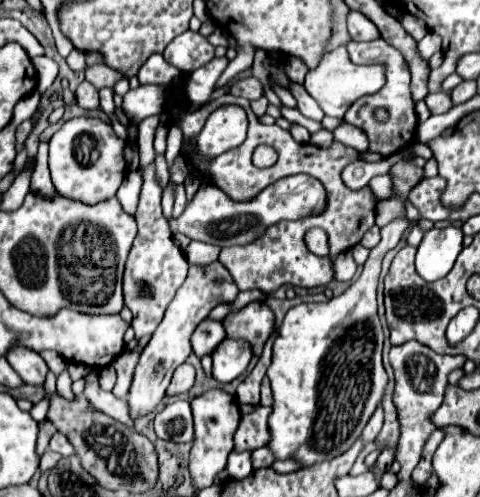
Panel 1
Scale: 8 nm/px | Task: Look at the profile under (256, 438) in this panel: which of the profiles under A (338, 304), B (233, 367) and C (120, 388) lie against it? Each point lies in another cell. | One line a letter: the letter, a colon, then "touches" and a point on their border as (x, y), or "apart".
A: touches (267, 426)
B: apart
C: apart

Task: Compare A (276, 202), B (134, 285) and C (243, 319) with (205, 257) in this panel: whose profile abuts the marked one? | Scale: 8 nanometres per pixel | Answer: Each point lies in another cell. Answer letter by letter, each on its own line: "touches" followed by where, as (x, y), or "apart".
A: touches (207, 243)
B: touches (185, 257)
C: apart

